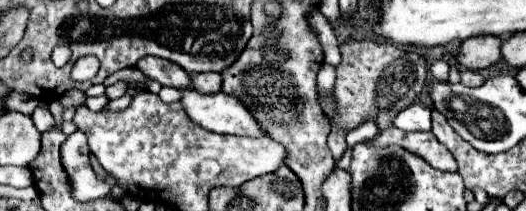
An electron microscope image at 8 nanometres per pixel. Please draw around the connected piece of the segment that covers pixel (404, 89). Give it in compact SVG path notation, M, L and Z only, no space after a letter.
M349 39L341 43L341 57L343 59L337 65L337 81L333 89L339 105L339 116L333 122L327 142L335 160L340 159L348 148L345 131L351 131L357 127L357 123L365 121L375 121L379 131L393 127L397 113L401 113L417 99L427 81L425 59L391 43Z

